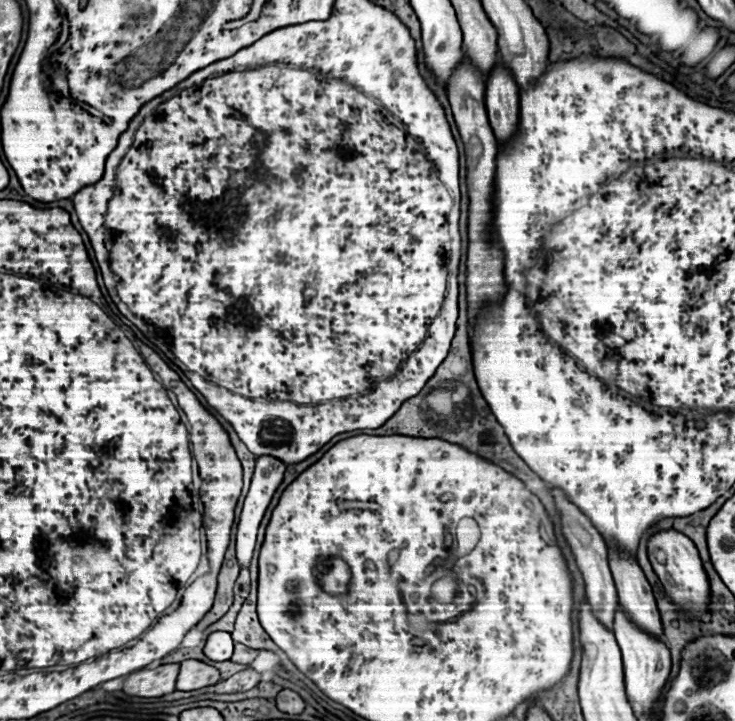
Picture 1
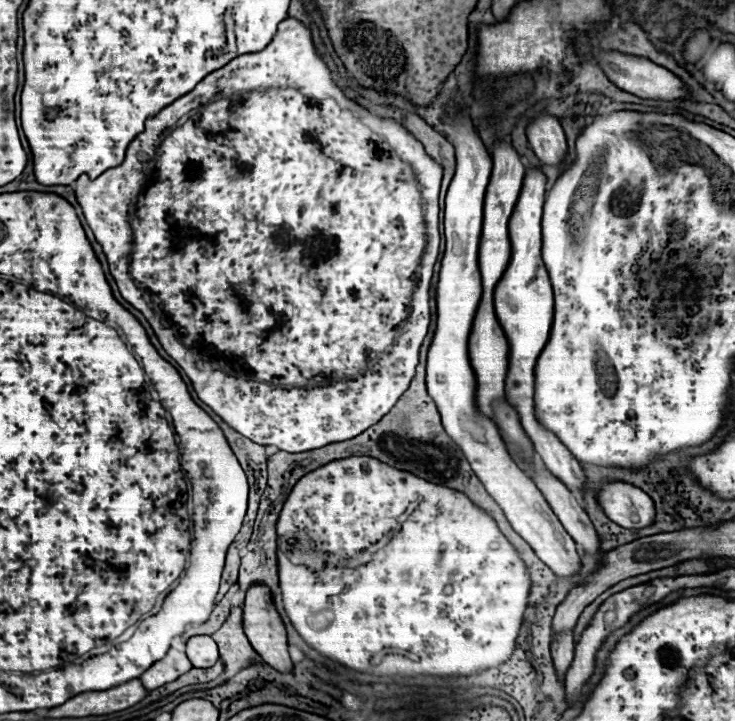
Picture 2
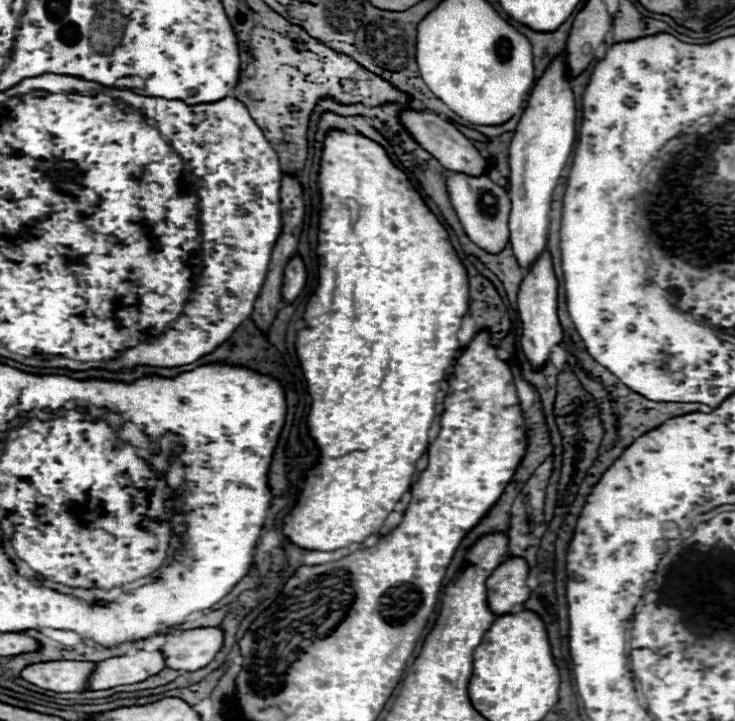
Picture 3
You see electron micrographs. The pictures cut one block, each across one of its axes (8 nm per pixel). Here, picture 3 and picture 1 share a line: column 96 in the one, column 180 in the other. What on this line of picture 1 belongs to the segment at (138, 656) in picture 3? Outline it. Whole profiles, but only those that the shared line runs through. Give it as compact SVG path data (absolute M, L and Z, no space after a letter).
M182 660L180 662L180 672L178 672L178 690L198 690L210 684L220 682L220 672L214 666L208 666L200 660Z

